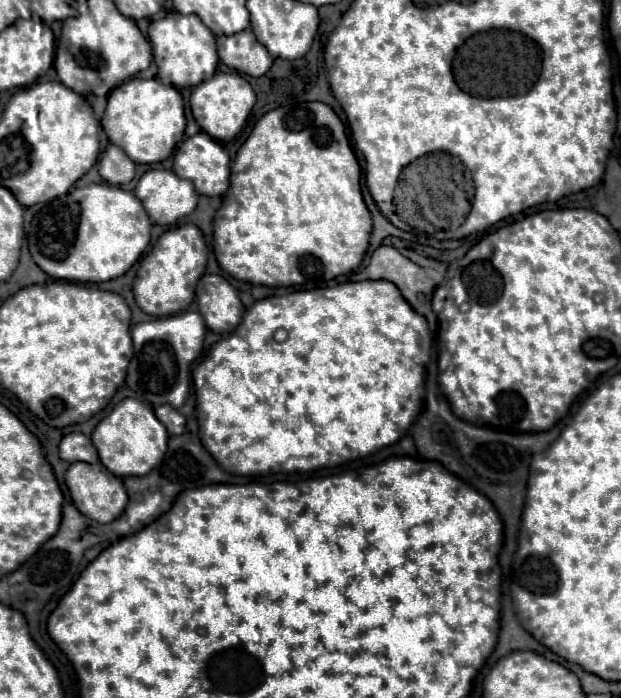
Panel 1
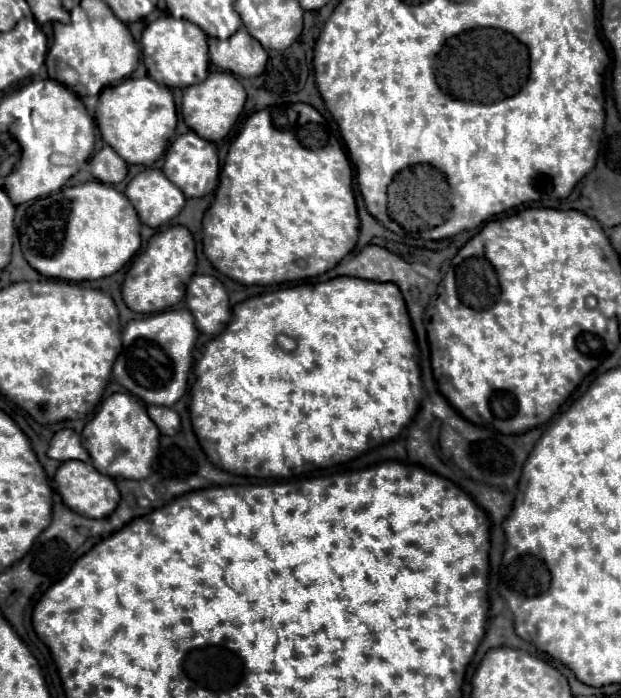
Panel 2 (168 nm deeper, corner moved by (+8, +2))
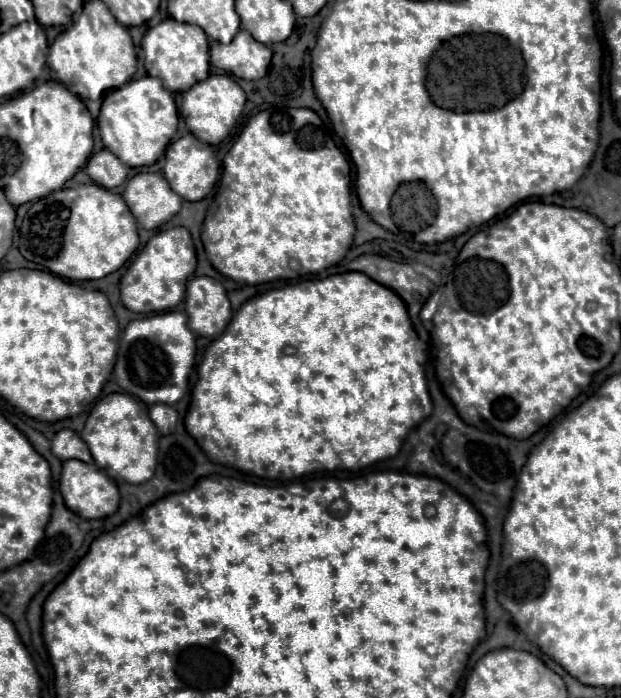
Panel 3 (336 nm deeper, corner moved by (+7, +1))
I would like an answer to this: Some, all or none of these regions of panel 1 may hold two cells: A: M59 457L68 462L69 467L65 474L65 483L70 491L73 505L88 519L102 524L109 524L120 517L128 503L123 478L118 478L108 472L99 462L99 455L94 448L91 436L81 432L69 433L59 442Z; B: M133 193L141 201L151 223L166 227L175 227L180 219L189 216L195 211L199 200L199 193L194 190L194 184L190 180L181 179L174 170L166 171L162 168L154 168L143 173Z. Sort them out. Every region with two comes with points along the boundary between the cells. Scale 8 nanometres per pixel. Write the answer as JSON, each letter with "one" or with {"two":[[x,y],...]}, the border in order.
{"A":{"two":[[98,462],[86,463],[78,460],[69,464]]},"B":"one"}

